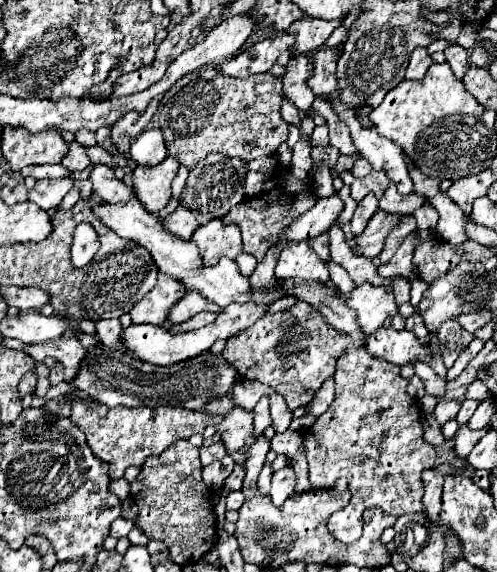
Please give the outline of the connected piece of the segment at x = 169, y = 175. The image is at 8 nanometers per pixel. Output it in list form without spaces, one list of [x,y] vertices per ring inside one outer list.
[[[167,156],[159,166],[133,170],[133,194],[139,198],[143,208],[157,214],[171,196],[171,180],[175,178],[179,162]]]

